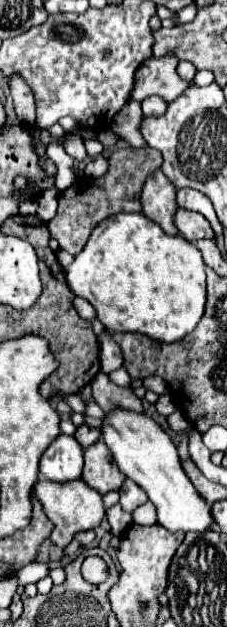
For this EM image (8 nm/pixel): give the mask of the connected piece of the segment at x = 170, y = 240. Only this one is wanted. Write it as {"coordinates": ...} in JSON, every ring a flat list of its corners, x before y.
{"coordinates":[[116,213,116,215,106,217,102,223,98,223,94,227,88,243,84,245,84,249,74,257,74,261,66,269,66,283,68,283,68,287,70,287,70,291,74,295,84,297,96,309,96,315,98,315,98,319,104,325,104,333,100,335,100,370,104,371,104,373,110,373,110,371,122,367,122,353,120,353,120,347,114,343,112,333,132,331,132,333,148,335,150,339,162,341,162,343,174,343,174,341,180,341,184,335,188,335,196,327,196,323,200,321,200,317,204,313,204,303,206,303,206,273,204,273,204,269,206,269,206,265,204,265,204,261,200,257,200,251,190,241,186,241,180,235,166,235,166,233,162,233,162,229,154,221,150,221,144,213]]}

